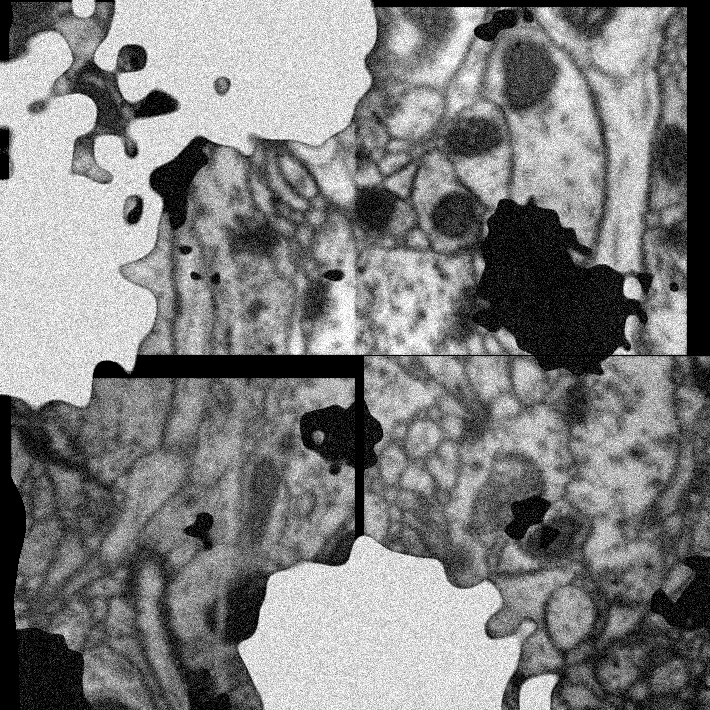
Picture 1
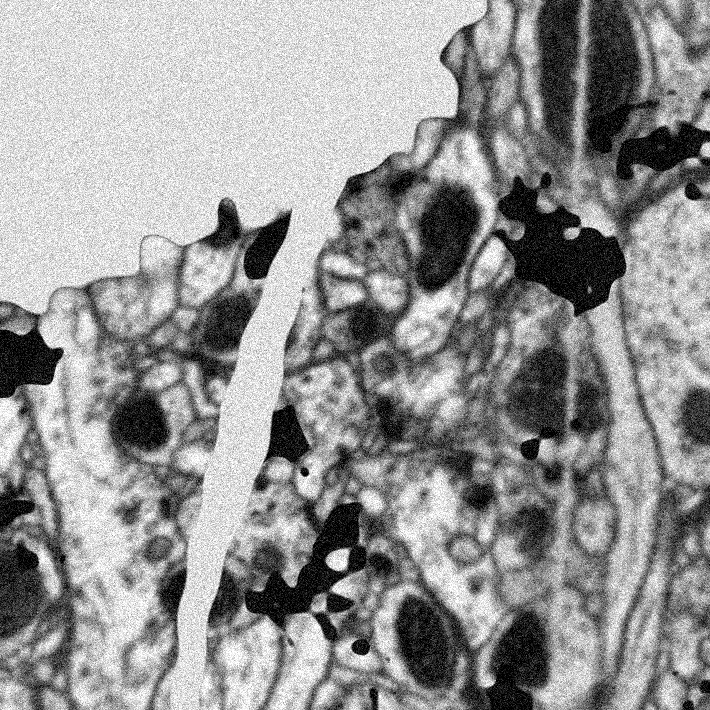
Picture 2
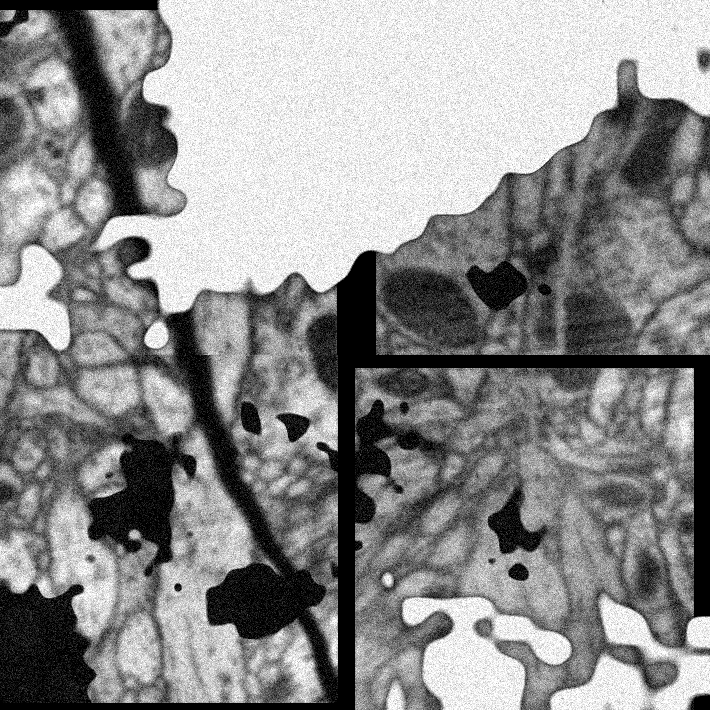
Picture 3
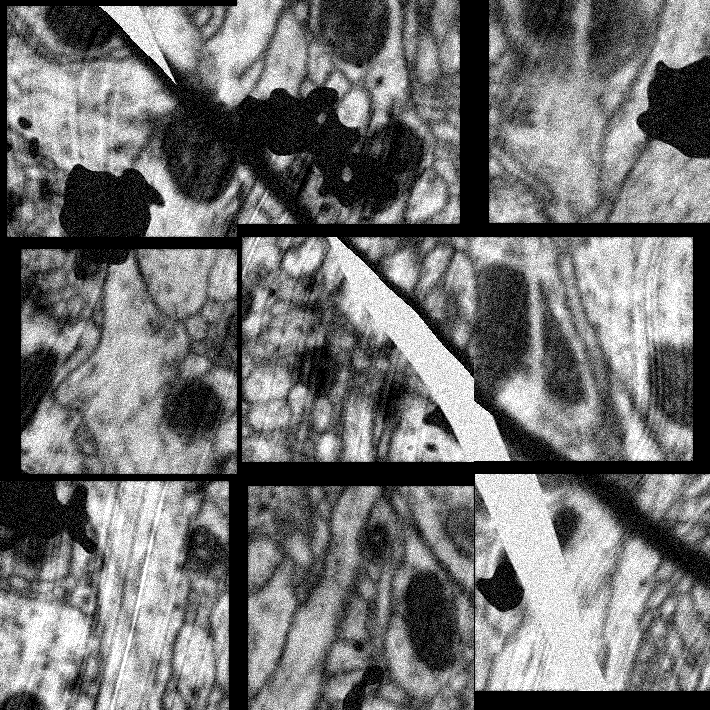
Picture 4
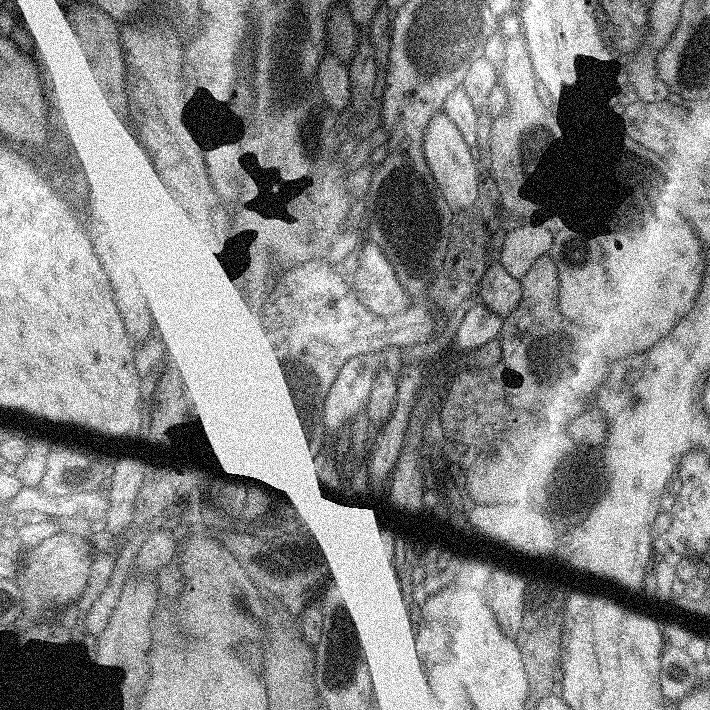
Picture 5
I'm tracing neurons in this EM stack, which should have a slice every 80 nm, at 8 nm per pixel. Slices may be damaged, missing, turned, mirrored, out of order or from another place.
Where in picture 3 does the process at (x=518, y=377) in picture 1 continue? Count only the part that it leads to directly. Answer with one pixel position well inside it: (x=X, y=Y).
(x=171, y=405)

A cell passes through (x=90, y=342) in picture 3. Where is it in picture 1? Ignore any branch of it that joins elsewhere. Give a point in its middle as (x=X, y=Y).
(x=488, y=369)

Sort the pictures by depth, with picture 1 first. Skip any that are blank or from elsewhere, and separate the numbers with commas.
1, 2, 4, 5, 3

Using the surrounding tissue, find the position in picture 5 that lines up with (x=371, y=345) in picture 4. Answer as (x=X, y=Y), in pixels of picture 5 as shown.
(x=391, y=443)

